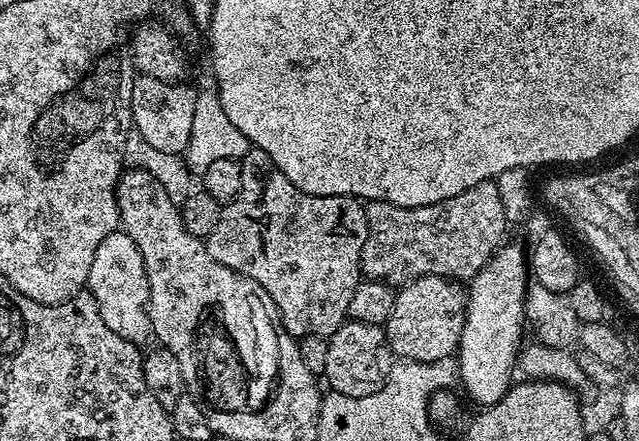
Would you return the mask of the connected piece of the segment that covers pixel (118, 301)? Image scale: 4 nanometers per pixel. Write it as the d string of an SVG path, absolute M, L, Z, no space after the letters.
M109 232L100 242L96 258L92 258L88 291L100 310L100 318L104 318L104 323L108 330L112 330L112 334L120 334L120 338L128 338L128 342L139 346L145 345L146 339L151 339L148 274L136 242L128 238L126 232Z

